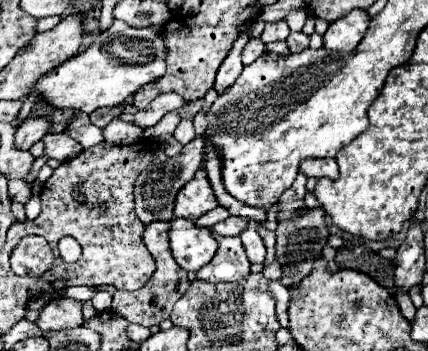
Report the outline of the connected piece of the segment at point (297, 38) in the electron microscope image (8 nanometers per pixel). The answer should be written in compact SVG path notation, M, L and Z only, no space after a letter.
M290 32L290 36L286 38L286 44L290 52L302 52L304 48L308 48L308 36L304 32Z

